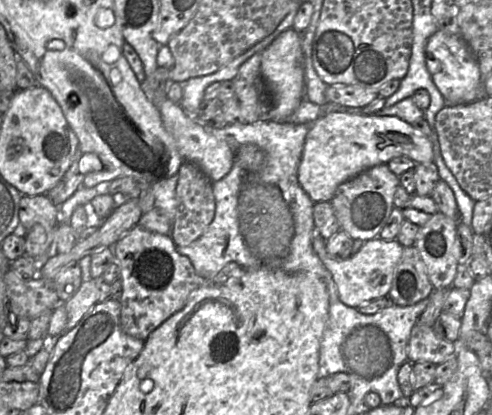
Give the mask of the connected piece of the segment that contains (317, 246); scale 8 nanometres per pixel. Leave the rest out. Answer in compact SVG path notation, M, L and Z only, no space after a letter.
M318 234L313 238L312 247L331 273L340 301L346 306L357 309L375 299L388 296L394 271L403 251L403 247L397 239L385 241L380 239L379 236L365 241L356 254L343 261L336 261L329 256L326 250L326 240Z

